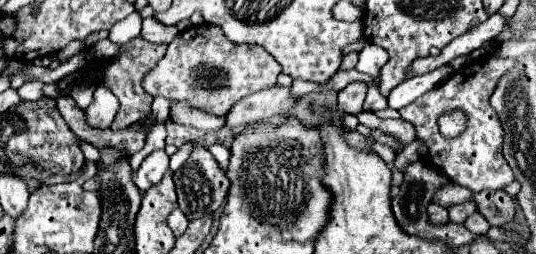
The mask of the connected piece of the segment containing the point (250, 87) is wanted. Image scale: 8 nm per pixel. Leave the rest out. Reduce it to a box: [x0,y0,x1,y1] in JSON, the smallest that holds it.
[142,25,282,115]

